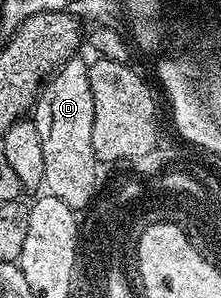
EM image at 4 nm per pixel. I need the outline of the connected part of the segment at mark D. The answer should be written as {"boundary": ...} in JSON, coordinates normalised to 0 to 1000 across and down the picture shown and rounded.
{"boundary":[[[367,191],[308,198],[299,211],[240,242],[231,262],[190,289],[167,342],[149,349],[140,396],[158,433],[176,433],[176,477],[195,483],[195,628],[208,644],[308,691],[371,695],[421,668],[403,648],[421,638],[421,523],[403,493],[403,436],[416,426],[416,386],[430,379],[430,326],[412,326],[412,272],[403,268],[403,211]]]}

